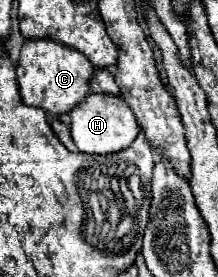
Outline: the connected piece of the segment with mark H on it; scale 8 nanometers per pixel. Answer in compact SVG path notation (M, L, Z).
M90 94L84 104L70 112L70 134L74 144L84 154L112 154L128 148L140 132L136 116L122 98L106 94Z

